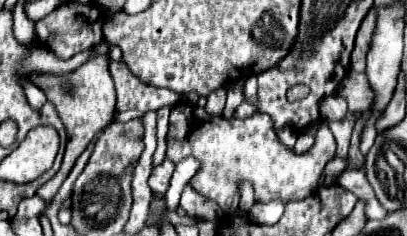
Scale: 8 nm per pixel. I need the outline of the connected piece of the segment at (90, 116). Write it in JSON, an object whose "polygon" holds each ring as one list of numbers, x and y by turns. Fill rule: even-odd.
{"polygon":[[106,55,90,57,86,63,82,63,78,67,78,71,72,71,72,73,66,73,66,75,50,75,50,73,36,75,34,83,46,93,50,103,56,107,58,117,62,119,62,123,66,127,66,135,68,135,68,145,66,145,66,153,64,153,64,161,62,161,60,171,48,183,44,183,38,189,38,195,42,199,50,201,56,195,62,181,66,179,66,175,70,173,70,169,72,169,74,161,78,159,78,155,92,143,94,135,100,129,104,129,106,125,112,123,114,113,116,113,116,109,114,109,116,93,114,93,114,81,112,81,110,71,108,71,108,57],[66,83,72,83,72,87,74,87,72,93,66,89]]}

